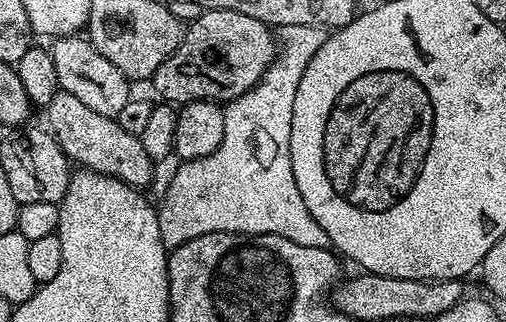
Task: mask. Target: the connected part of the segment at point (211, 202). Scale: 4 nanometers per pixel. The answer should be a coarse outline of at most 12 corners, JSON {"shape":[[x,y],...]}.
{"shape":[[320,27],[277,28],[224,141],[177,164],[167,248],[213,231],[331,246],[296,189],[292,101]]}

